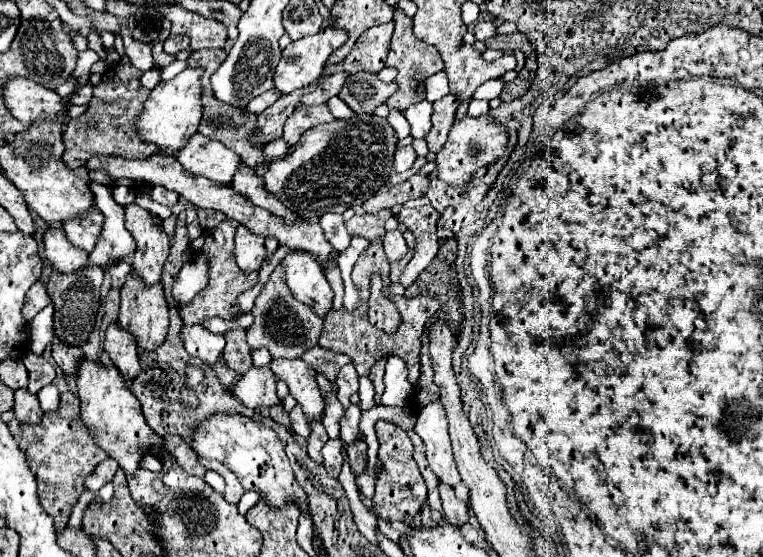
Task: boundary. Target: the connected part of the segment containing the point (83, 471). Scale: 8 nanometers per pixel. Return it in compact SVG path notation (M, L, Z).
M62 392L60 408L56 412L46 412L40 424L22 424L10 420L8 428L18 442L18 448L26 454L34 476L38 476L38 496L44 510L52 516L56 530L68 526L68 516L72 506L78 502L78 496L84 492L84 480L94 472L106 456L96 448L96 442L90 440L90 432L80 420L80 402L72 392Z

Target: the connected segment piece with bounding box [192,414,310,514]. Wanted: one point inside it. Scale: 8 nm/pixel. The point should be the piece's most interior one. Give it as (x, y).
(253, 452)

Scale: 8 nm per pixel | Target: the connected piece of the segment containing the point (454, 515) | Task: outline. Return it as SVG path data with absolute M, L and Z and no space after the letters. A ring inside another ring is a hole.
M440 484L440 498L442 498L442 508L444 508L442 514L446 522L450 522L452 526L462 526L468 522L466 502L460 502L452 488L448 488L446 484Z

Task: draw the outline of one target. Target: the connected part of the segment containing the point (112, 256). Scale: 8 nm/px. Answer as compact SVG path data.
M92 184L92 192L96 196L96 206L100 206L100 212L104 214L104 226L96 248L90 254L90 264L106 270L108 266L130 258L136 252L136 244L132 234L124 228L124 208L112 198L110 188Z

